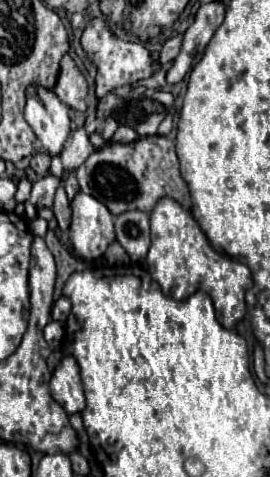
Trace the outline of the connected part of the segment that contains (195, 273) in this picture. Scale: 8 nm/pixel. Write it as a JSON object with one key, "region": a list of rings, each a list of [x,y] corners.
{"region":[[[164,198],[156,204],[150,214],[150,228],[152,246],[146,258],[146,269],[150,269],[150,276],[160,284],[162,292],[174,300],[186,300],[196,290],[210,294],[218,322],[232,330],[246,314],[244,294],[252,288],[252,274],[248,266],[218,254],[198,228],[192,214],[188,214],[176,200]]]}

